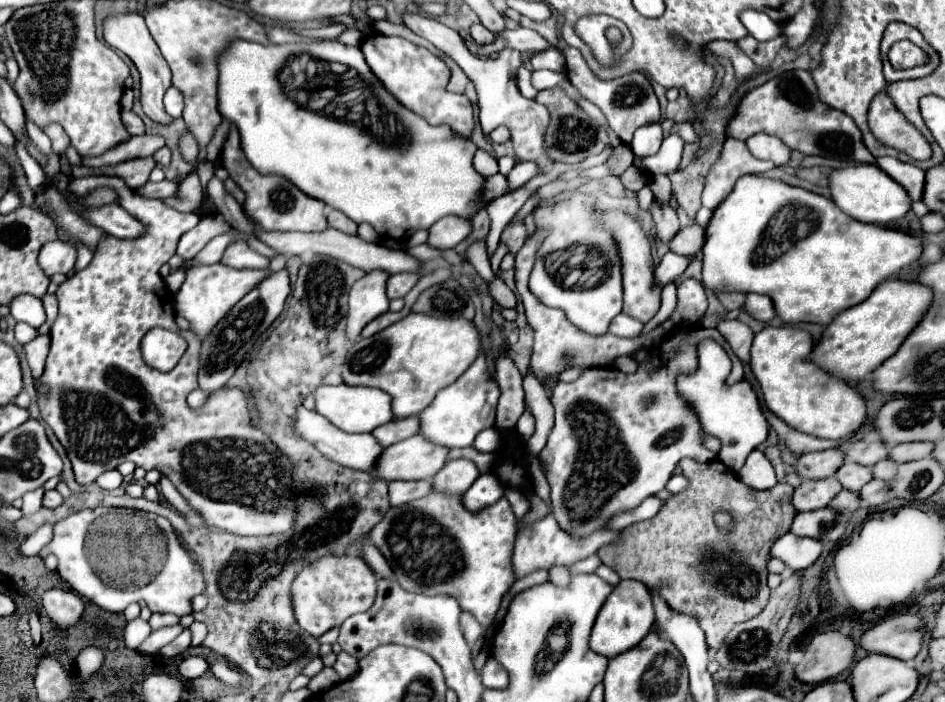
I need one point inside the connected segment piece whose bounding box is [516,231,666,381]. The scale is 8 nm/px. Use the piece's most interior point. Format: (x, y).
(554, 336)

